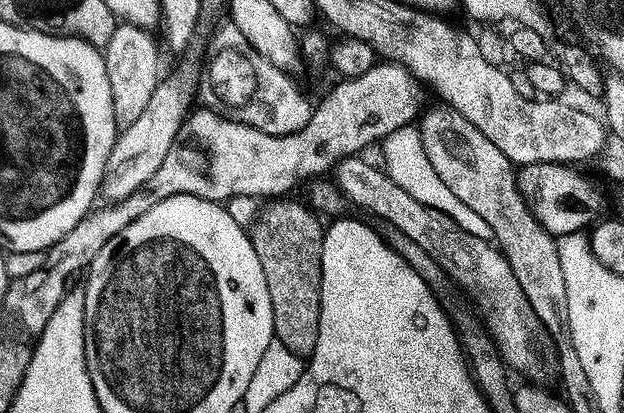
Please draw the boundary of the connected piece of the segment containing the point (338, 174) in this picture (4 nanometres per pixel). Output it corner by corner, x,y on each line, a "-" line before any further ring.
361,155
346,156
332,169
333,183
337,184
347,201
353,207
355,204
356,207
371,212
371,217
396,226
396,230
404,230
404,234
408,234
412,242
424,246
424,250
434,255
435,260
451,273
454,271
460,279
467,280
482,295
482,300
490,311
488,330
506,362
507,369
532,371
538,364
538,348
534,345
534,312
509,262
498,248
489,240
466,233
448,214
416,202
381,167
373,168
368,161
362,159
364,158

